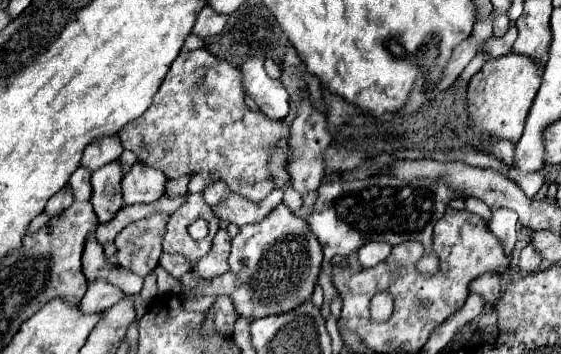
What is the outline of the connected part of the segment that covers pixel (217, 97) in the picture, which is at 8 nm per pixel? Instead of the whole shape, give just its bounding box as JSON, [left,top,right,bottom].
[118,48,290,202]

